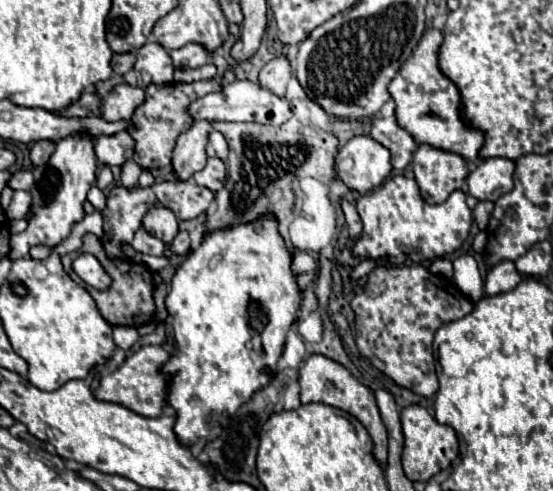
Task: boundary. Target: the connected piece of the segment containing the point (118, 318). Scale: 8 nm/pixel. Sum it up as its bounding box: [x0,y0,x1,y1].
[82,262,154,328]

